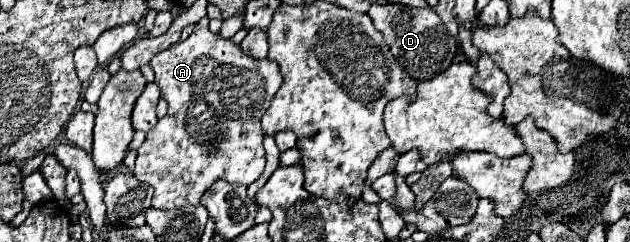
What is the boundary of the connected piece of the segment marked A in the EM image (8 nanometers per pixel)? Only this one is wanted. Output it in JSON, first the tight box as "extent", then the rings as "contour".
{"extent":[134,17,282,209],"contour":[[[202,17],[186,41],[178,41],[152,57],[150,67],[156,73],[160,95],[168,101],[166,117],[158,119],[154,129],[148,131],[146,141],[138,149],[134,177],[154,187],[152,207],[174,209],[186,203],[198,205],[204,191],[216,181],[238,185],[254,183],[264,171],[264,147],[260,117],[270,107],[272,97],[282,85],[282,73],[276,61],[254,61],[246,57],[230,39],[210,33],[208,19]]]}

